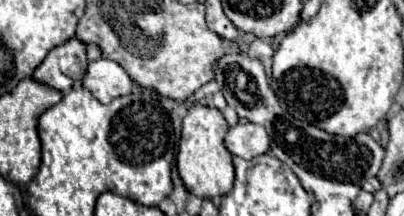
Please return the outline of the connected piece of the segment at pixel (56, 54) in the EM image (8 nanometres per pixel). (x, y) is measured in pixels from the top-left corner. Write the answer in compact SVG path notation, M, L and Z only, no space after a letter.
M76 36L50 50L44 62L34 70L34 78L56 90L70 92L76 82L84 78L88 68L86 44Z

